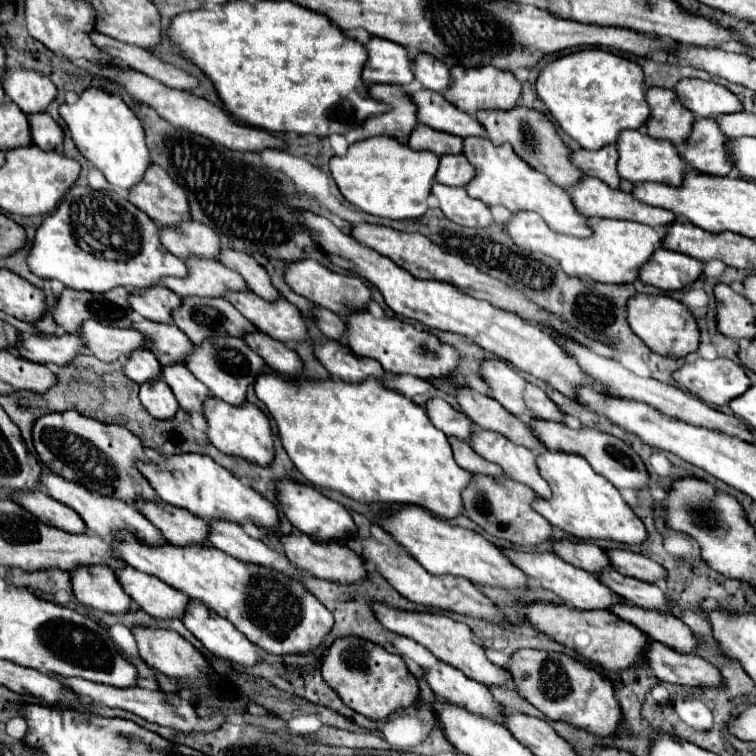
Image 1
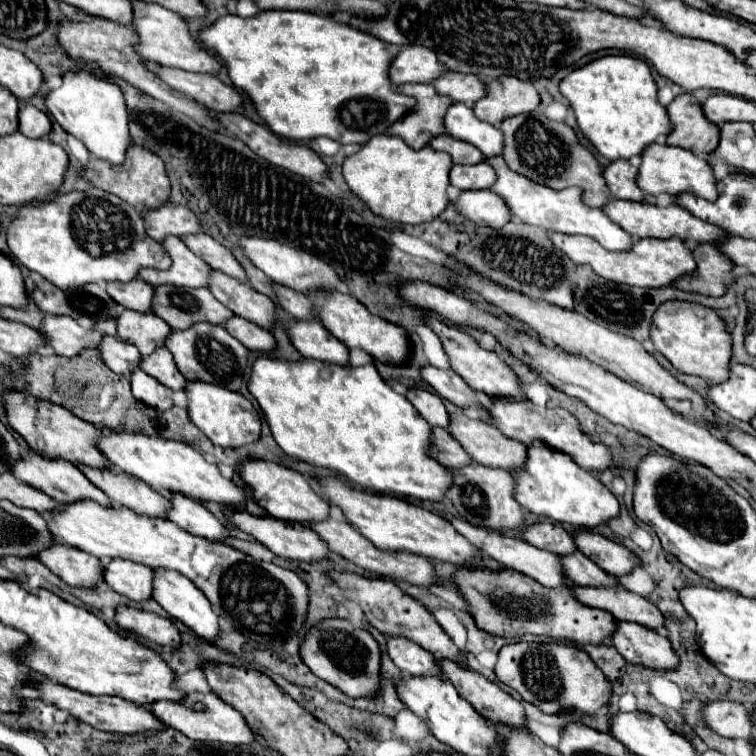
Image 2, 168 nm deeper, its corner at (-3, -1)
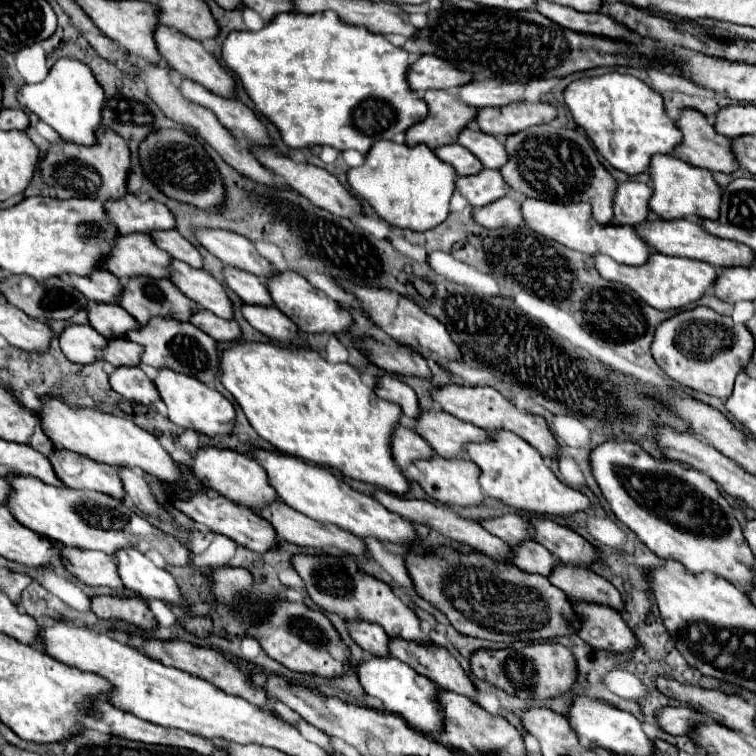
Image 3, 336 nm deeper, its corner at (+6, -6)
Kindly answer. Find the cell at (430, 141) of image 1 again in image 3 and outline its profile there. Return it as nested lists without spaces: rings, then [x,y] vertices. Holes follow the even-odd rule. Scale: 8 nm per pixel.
[[[460,144],[440,146],[440,148],[436,148],[436,154],[442,156],[444,162],[452,164],[454,170],[456,170],[460,176],[472,176],[472,174],[478,174],[478,172],[484,170],[482,162],[480,162],[470,150],[466,150],[466,148],[460,146]]]

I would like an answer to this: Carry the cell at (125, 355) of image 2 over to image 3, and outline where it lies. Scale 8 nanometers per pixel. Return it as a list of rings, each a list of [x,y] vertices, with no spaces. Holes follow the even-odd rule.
[[[70,324],[60,334],[60,348],[68,360],[76,364],[92,364],[100,358],[100,350],[106,346],[106,338],[94,332],[88,324]]]

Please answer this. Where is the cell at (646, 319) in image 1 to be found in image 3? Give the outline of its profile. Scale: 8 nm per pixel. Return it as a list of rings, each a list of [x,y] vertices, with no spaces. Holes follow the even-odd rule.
[[[706,306],[682,310],[676,316],[664,320],[656,328],[652,356],[656,364],[676,382],[692,390],[728,398],[734,386],[734,378],[742,372],[754,354],[754,336],[744,324],[736,324],[730,316],[722,316]]]

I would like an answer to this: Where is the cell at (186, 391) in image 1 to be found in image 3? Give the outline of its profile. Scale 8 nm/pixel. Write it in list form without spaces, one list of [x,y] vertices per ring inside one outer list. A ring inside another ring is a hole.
[[[124,336],[108,338],[106,350],[102,350],[100,356],[112,366],[138,366],[142,356],[142,346],[126,340]]]

